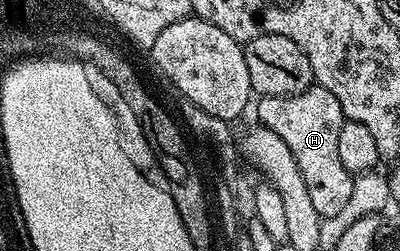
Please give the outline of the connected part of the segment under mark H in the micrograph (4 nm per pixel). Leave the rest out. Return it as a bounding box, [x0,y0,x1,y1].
[254,86,353,218]

